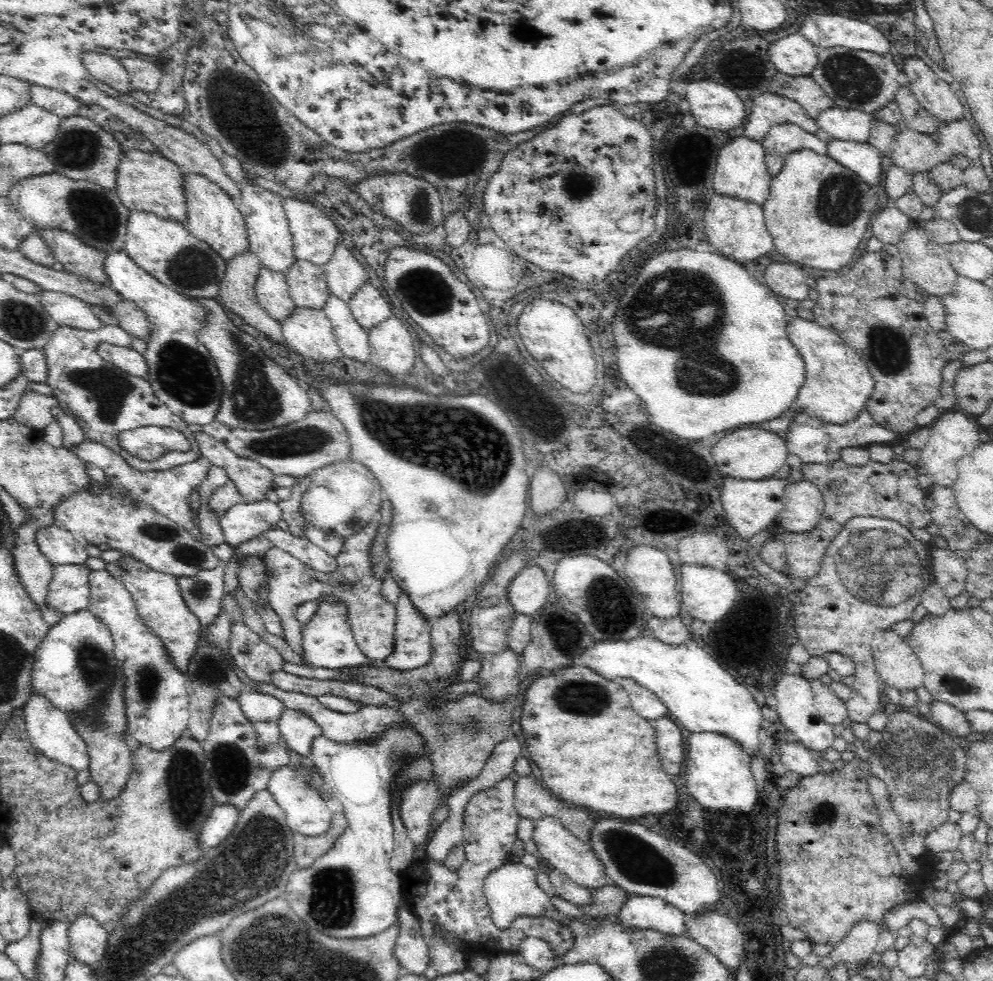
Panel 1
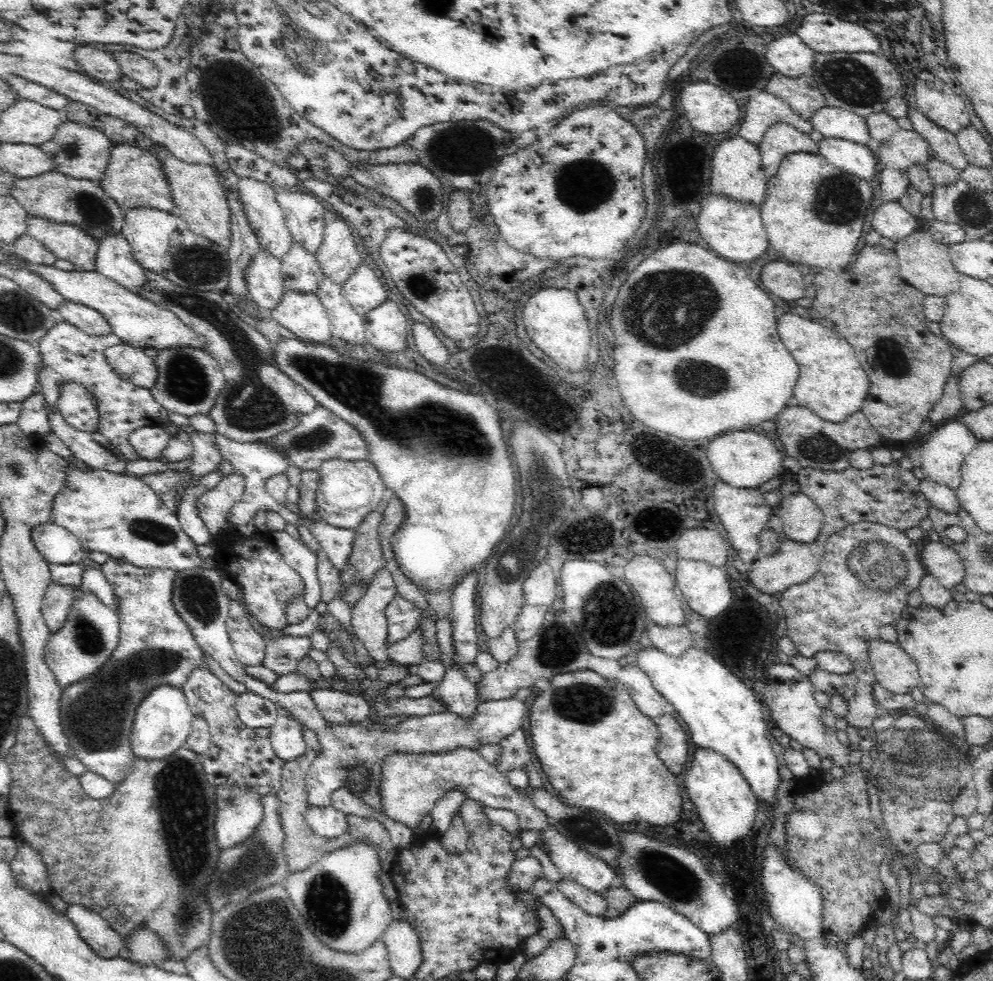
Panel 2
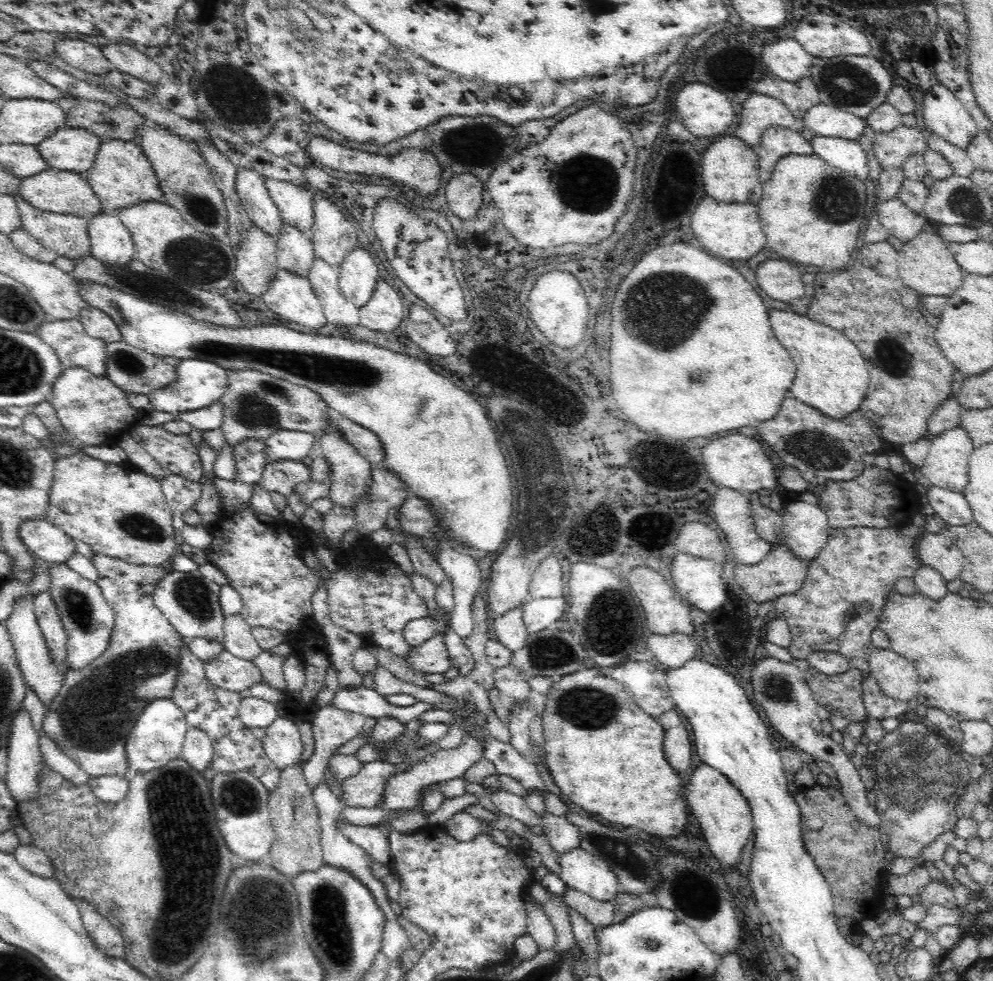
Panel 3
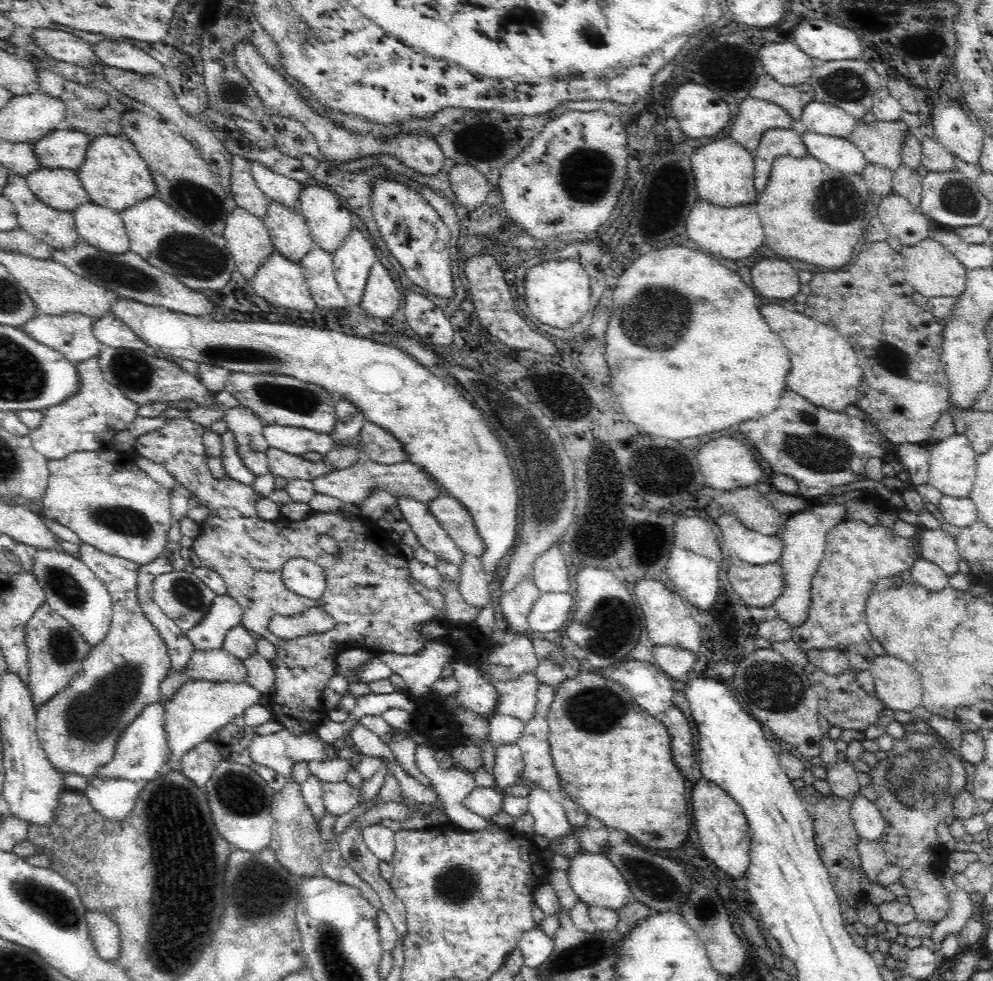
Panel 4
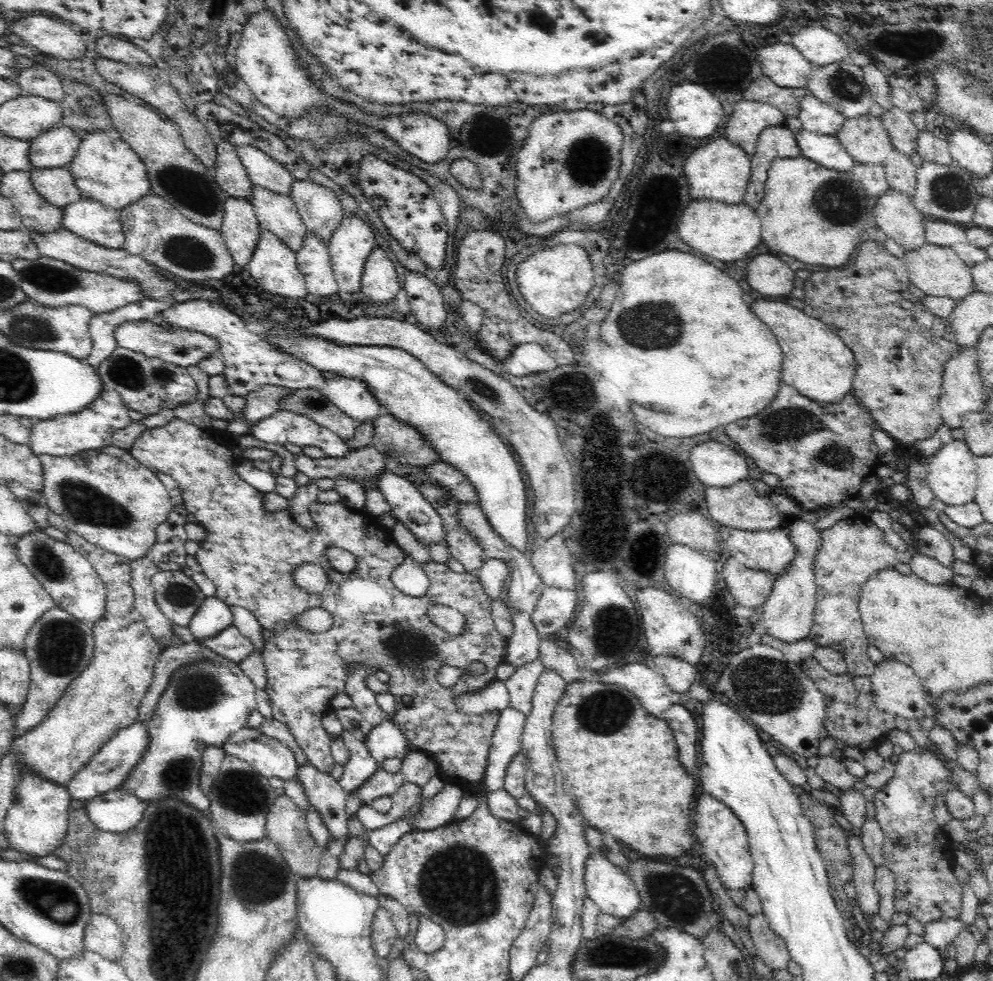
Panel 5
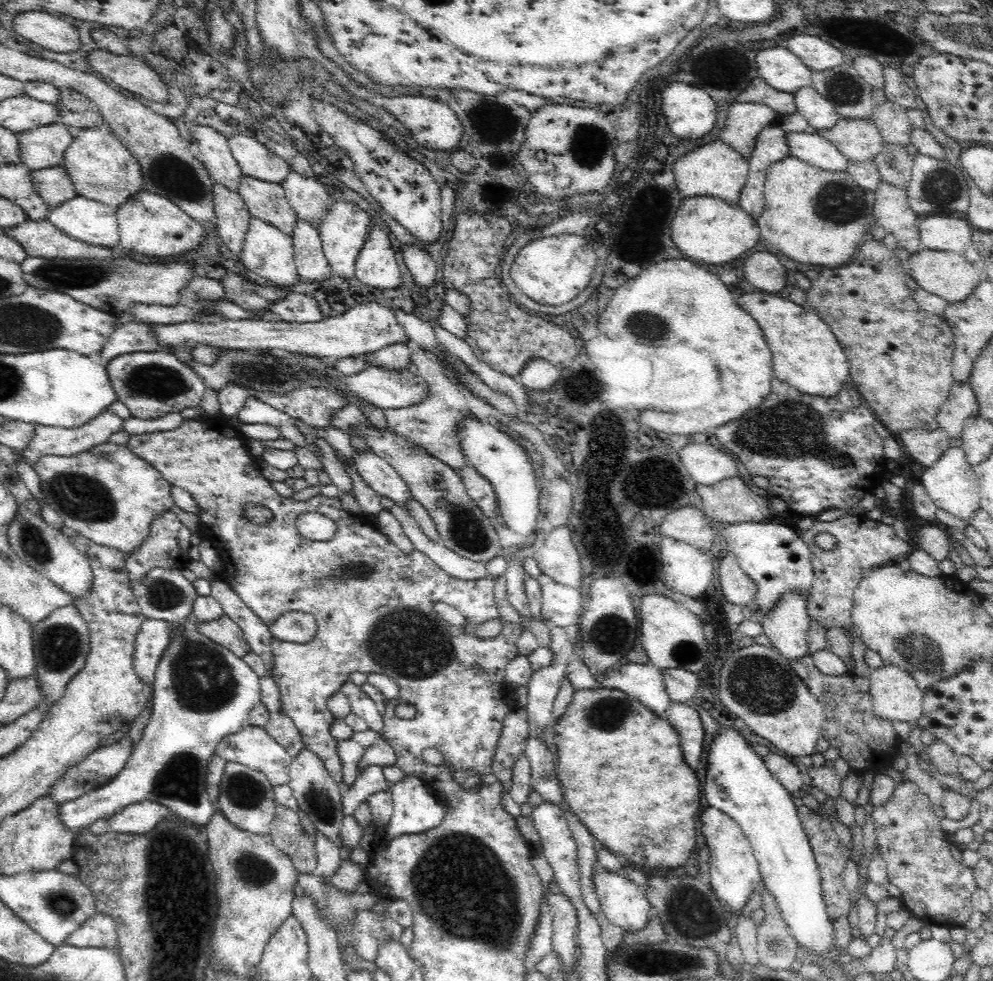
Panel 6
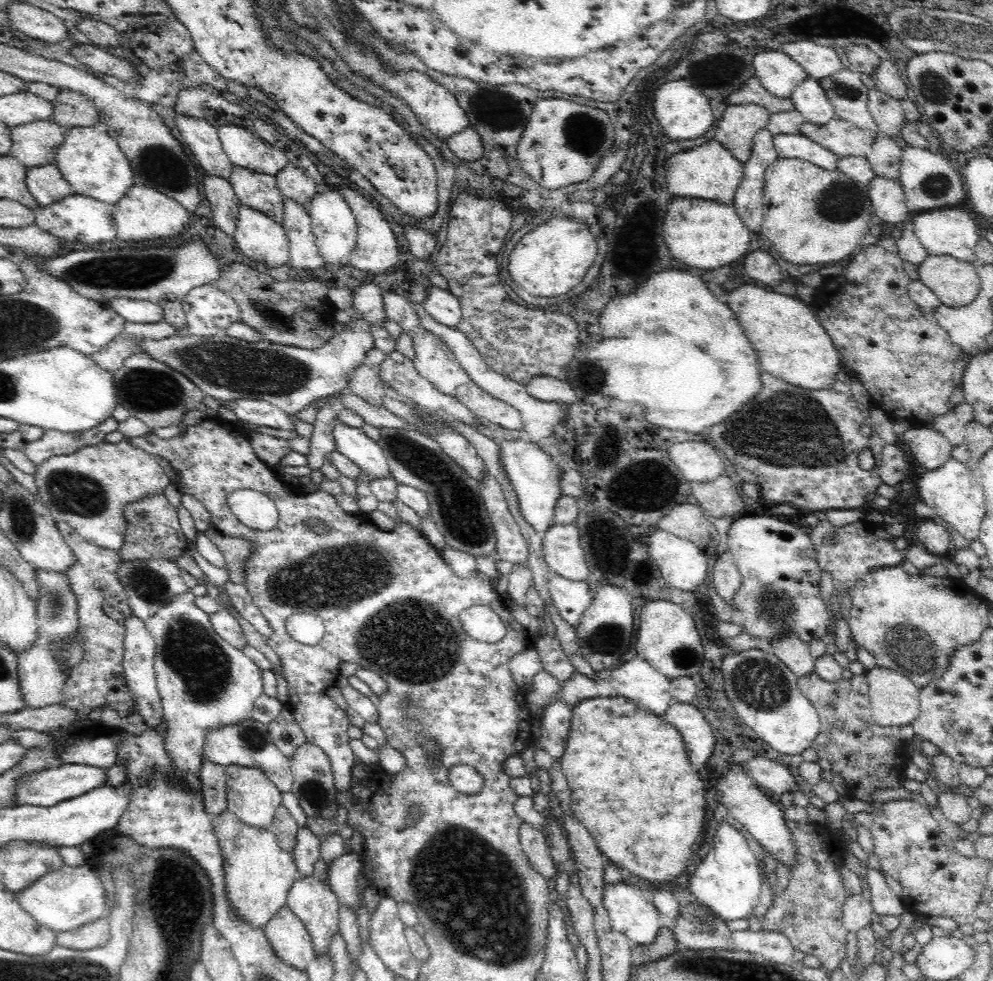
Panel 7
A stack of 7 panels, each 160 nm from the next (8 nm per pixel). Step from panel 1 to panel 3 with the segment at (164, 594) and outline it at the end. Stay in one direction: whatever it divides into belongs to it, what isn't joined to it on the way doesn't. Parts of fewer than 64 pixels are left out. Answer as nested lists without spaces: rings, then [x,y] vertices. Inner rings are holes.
[[[95,554],[93,565],[98,569],[97,585],[115,614],[115,625],[106,652],[88,663],[84,670],[66,671],[60,694],[48,708],[42,728],[56,742],[58,748],[85,770],[90,777],[104,775],[129,777],[129,764],[126,754],[128,736],[132,734],[135,722],[142,710],[158,698],[171,698],[176,688],[181,661],[181,650],[188,647],[186,640],[170,624],[170,621],[154,604],[152,596],[156,585],[172,569],[163,566],[133,565],[132,563]]]

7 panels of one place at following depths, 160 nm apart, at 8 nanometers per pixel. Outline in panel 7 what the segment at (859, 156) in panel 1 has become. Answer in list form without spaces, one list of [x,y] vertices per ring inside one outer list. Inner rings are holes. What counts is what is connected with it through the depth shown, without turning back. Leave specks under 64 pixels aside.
[[[801,132],[798,134],[777,134],[773,138],[773,143],[779,157],[802,159],[824,170],[838,169],[839,157]]]

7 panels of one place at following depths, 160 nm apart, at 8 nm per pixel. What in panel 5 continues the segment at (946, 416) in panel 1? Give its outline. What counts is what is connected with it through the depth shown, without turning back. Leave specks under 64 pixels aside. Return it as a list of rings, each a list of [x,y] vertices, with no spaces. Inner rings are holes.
[[[953,439],[952,442],[941,446],[927,460],[929,472],[927,483],[932,492],[944,504],[958,506],[972,502],[977,488],[977,467],[974,454],[967,445],[967,442]]]

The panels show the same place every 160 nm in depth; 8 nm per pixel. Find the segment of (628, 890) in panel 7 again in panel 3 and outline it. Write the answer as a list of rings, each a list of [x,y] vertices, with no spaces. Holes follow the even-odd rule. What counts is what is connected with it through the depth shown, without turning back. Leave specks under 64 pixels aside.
[[[580,847],[558,854],[558,865],[559,875],[567,887],[602,902],[612,901],[618,892],[615,874],[608,863]]]

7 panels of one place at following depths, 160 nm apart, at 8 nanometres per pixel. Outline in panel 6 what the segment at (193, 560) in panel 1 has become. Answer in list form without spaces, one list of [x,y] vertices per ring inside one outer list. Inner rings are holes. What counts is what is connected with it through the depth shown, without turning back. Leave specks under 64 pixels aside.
[[[110,441],[105,442],[104,444],[98,444],[98,446],[91,448],[86,452],[74,454],[74,456],[42,456],[42,458],[38,458],[38,462],[34,462],[32,466],[34,471],[38,474],[38,477],[40,477],[42,492],[44,493],[50,508],[58,513],[58,516],[62,519],[64,525],[79,532],[82,536],[85,536],[88,540],[98,545],[121,550],[128,555],[137,551],[146,538],[148,538],[151,531],[152,521],[154,521],[158,515],[167,513],[170,510],[170,506],[173,505],[172,497],[170,497],[171,484],[167,480],[164,480],[164,477],[162,477],[152,466],[148,465],[148,462],[136,456],[131,450],[128,450],[128,447]]]

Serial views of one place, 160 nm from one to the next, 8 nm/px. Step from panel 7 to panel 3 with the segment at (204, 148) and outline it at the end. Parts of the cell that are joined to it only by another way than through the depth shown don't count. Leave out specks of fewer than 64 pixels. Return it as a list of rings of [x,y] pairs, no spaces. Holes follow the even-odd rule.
[[[237,167],[235,186],[253,226],[277,242],[284,223],[263,176],[252,169]]]

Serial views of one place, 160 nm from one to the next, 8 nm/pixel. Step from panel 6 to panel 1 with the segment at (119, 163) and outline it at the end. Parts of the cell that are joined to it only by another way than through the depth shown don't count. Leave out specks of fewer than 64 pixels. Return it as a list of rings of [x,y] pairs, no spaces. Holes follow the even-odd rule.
[[[132,149],[124,154],[118,170],[117,194],[130,211],[150,212],[159,218],[180,222],[186,226],[188,222],[188,203],[184,192],[184,176],[181,168],[160,153],[142,152]]]

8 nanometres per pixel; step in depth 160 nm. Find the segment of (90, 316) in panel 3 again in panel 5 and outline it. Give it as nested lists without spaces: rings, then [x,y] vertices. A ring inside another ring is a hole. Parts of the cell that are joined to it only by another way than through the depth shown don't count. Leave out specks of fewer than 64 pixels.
[[[135,318],[127,319],[123,324],[117,325],[114,332],[116,346],[130,349],[132,352],[141,352],[150,358],[159,358],[164,362],[171,362],[176,366],[192,366],[198,364],[208,356],[219,354],[220,348],[216,345],[216,340],[186,329],[165,330],[154,321],[138,321]]]

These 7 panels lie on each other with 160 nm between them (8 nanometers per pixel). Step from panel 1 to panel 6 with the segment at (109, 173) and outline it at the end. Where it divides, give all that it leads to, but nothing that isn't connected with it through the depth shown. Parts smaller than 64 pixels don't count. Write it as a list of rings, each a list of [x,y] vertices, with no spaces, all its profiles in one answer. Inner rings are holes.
[[[60,122],[24,131],[17,137],[21,160],[34,171],[62,166],[64,153],[74,138],[68,127]]]

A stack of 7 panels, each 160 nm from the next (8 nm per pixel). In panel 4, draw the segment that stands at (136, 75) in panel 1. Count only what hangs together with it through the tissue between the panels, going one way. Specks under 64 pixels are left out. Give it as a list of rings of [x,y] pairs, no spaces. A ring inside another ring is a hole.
[[[104,39],[91,45],[101,64],[134,72],[145,77],[163,76],[163,66],[152,55],[136,48],[127,40]]]

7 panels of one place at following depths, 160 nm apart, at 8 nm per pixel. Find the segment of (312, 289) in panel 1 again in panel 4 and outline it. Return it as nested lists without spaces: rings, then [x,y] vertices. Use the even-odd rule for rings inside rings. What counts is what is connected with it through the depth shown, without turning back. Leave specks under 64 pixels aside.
[[[271,201],[263,222],[275,251],[292,263],[300,265],[304,256],[313,250],[315,242],[300,211],[290,211],[278,202]]]

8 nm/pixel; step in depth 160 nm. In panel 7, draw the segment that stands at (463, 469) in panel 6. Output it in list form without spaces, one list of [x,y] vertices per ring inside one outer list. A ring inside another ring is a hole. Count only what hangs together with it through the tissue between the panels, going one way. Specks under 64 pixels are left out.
[[[482,470],[482,478],[478,480],[478,485],[480,485],[480,494],[487,513],[489,514],[489,519],[494,527],[495,535],[497,536],[496,558],[501,558],[502,560],[511,562],[513,565],[527,564],[528,549],[526,549],[526,541],[524,541],[524,537],[522,537],[522,533],[520,533],[515,518],[508,510],[506,498],[504,497],[500,483],[493,474],[490,474],[487,470]]]

